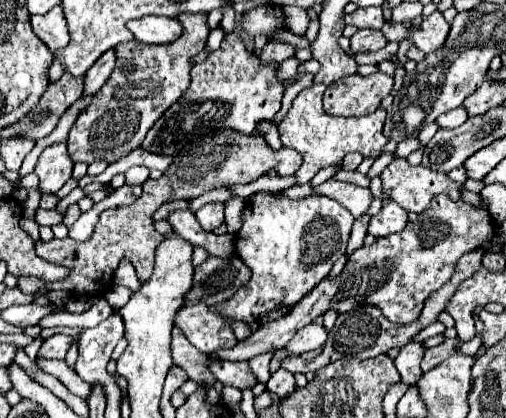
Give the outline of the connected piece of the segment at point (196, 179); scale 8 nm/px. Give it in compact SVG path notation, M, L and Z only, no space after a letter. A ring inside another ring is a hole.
M220 130L214 136L194 140L192 144L188 144L184 150L178 152L172 166L162 174L162 178L144 182L144 192L132 206L104 210L100 214L100 222L90 240L76 242L72 238L64 238L64 240L54 238L50 242L42 242L42 240L36 242L36 254L40 258L52 264L70 266L74 270L68 280L48 284L34 276L20 276L18 288L28 294L46 288L46 290L66 290L72 294L76 292L78 296L102 296L112 284L112 276L122 258L128 258L136 268L140 282L146 282L154 268L154 252L164 238L162 234L156 232L152 216L164 202L174 198L198 198L200 194L220 186L248 184L264 176L270 168L274 168L280 176L290 176L298 170L300 164L302 158L298 156L296 150L280 148L280 152L272 152L262 136L244 136L234 130Z

